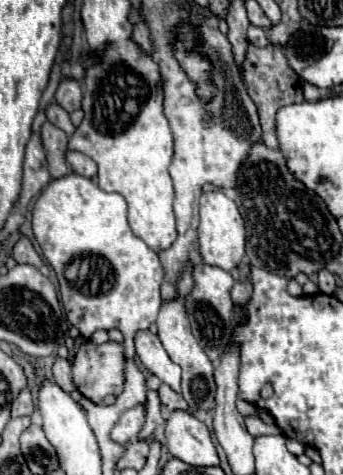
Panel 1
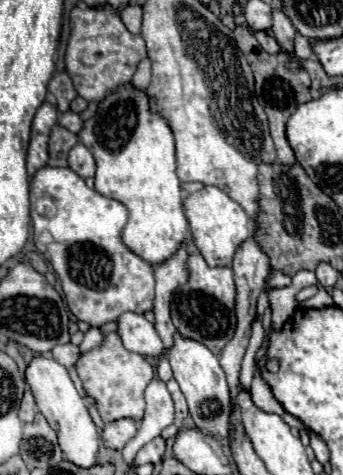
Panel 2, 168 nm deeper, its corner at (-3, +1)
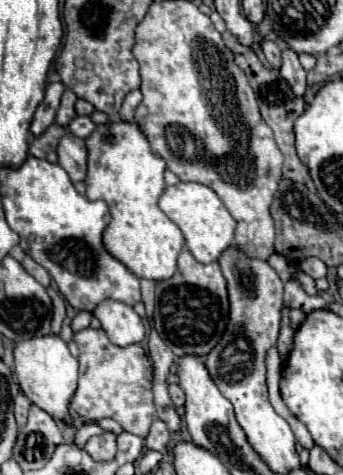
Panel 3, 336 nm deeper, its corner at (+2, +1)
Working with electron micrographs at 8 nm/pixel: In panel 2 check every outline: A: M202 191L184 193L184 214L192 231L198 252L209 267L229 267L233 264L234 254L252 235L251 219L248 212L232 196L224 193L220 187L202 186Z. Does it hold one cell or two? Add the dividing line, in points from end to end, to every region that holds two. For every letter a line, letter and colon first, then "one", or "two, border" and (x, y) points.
A: one

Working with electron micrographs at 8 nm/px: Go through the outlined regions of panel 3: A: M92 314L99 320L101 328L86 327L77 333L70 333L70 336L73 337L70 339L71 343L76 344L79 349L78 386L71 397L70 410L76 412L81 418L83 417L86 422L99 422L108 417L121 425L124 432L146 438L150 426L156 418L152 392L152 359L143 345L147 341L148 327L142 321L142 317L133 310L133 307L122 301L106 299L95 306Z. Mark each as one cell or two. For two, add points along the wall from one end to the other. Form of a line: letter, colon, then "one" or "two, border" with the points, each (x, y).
A: two, border (99, 328), (112, 342), (119, 346), (132, 343), (142, 344)

